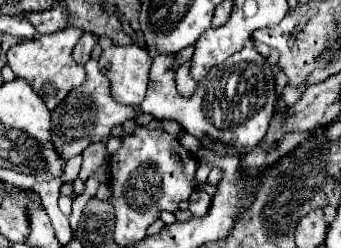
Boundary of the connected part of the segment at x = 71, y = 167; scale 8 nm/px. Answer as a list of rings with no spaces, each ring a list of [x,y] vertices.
[[[81,155],[71,158],[66,163],[62,185],[69,183],[69,182],[74,182],[76,179],[78,179],[81,164],[82,164]]]

